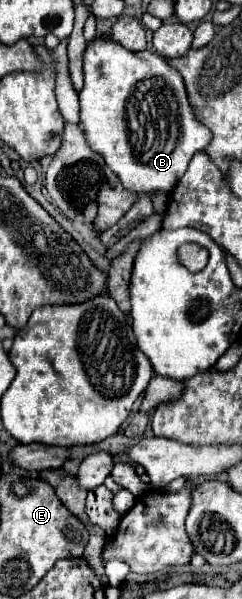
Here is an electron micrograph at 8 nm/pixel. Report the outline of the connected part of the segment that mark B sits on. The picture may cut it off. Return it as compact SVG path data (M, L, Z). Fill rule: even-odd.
M108 38L96 40L84 52L84 88L80 90L80 128L84 132L88 146L104 158L106 166L120 178L122 186L138 194L154 190L170 192L174 184L178 184L180 178L184 176L192 156L196 152L206 150L212 140L210 130L204 124L200 124L194 114L182 76L176 70L172 70L162 56L150 50L130 52L118 46L116 42L110 42ZM130 96L132 96L132 108L140 108L140 134L130 130L130 120L126 112Z

